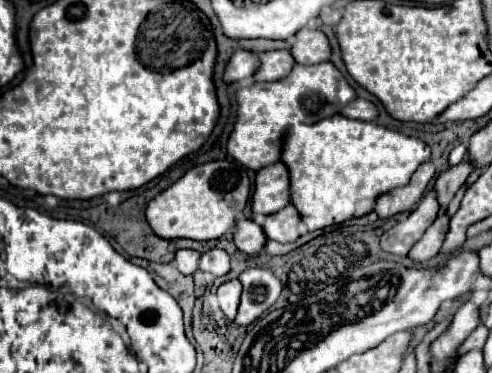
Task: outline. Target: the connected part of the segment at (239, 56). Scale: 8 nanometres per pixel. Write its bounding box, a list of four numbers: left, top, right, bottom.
[224,49,260,83]

